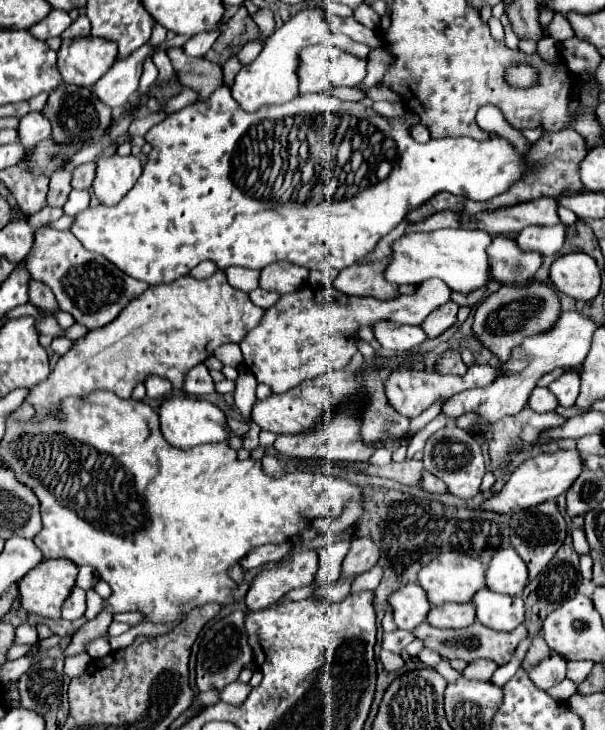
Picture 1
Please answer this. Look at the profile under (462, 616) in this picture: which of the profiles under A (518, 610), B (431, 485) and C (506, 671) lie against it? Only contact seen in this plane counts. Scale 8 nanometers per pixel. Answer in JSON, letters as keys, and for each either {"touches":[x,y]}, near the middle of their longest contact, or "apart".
{"A":{"touches":[475,610]},"B":"apart","C":"apart"}

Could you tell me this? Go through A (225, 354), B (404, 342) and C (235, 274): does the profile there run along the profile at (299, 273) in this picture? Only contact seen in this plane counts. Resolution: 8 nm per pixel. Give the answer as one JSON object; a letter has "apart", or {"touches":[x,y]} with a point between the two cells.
{"A":"apart","B":"apart","C":{"touches":[259,277]}}

